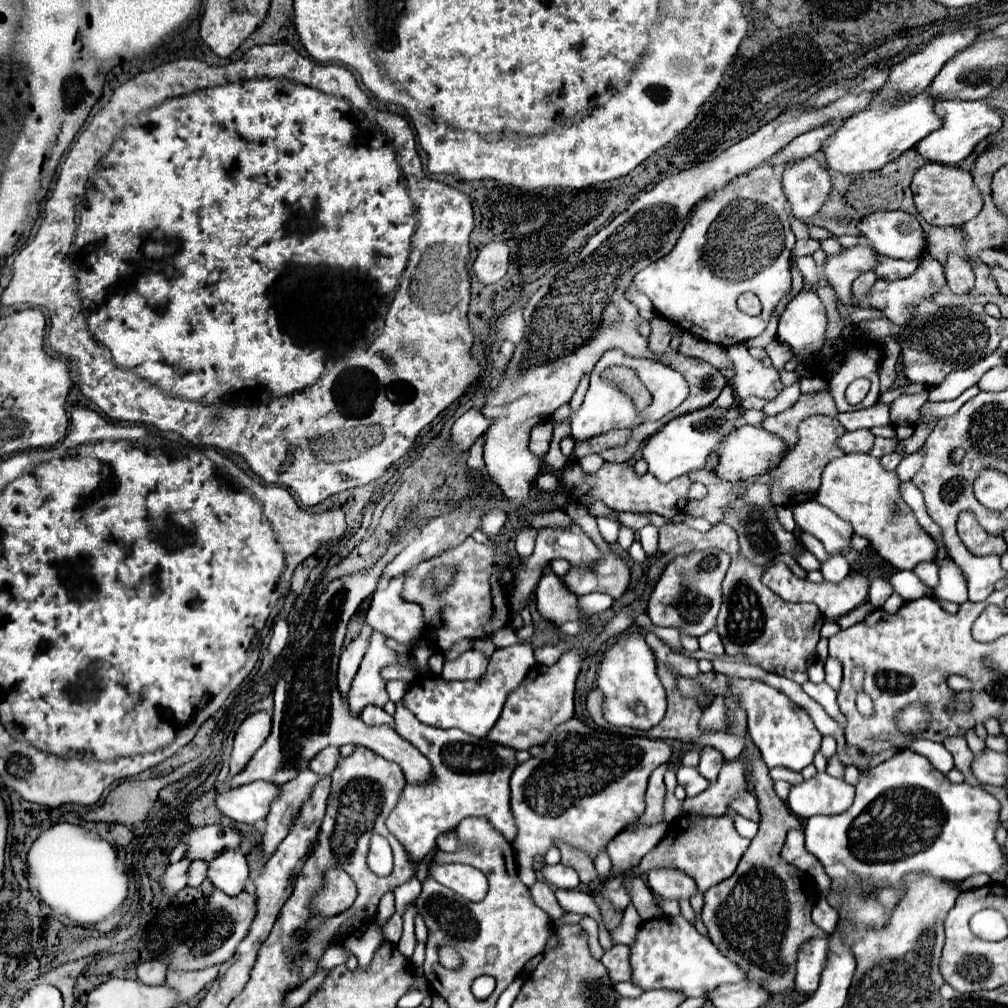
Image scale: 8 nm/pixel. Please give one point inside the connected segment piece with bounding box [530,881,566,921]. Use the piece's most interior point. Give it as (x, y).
(543, 896)

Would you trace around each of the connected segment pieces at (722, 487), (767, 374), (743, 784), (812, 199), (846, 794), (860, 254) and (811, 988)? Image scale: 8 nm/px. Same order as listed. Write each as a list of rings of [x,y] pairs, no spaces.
[[[712,453],[704,469],[690,473],[694,481],[700,481],[706,485],[708,495],[702,500],[689,500],[684,508],[686,514],[703,517],[712,525],[723,520],[726,507],[730,507],[732,499],[744,493],[744,485],[746,485],[746,481],[730,483],[730,481],[720,479],[714,473],[716,465],[718,465],[718,455]]]
[[[744,345],[728,347],[728,355],[736,371],[736,377],[730,383],[738,399],[746,399],[752,395],[774,399],[780,395],[784,385],[780,381],[780,373],[774,367],[764,367],[762,361],[754,359]]]
[[[742,759],[726,761],[718,779],[710,787],[696,795],[686,797],[682,813],[704,813],[704,815],[724,815],[730,809],[730,803],[748,791],[746,767]]]
[[[808,157],[804,163],[800,161],[786,167],[782,189],[790,205],[790,213],[796,219],[808,219],[820,211],[832,189],[832,183],[830,175],[818,165],[818,161]]]
[[[818,773],[800,785],[792,785],[786,803],[796,817],[808,819],[812,815],[840,815],[852,805],[852,799],[852,785],[828,773]]]
[[[862,243],[828,257],[824,265],[824,275],[834,287],[840,303],[844,303],[846,307],[854,307],[850,285],[860,273],[872,271],[872,267],[876,267],[876,253],[866,243]]]
[[[828,937],[810,939],[798,951],[798,973],[796,973],[796,993],[812,995],[820,983],[820,973],[824,971],[828,955]]]

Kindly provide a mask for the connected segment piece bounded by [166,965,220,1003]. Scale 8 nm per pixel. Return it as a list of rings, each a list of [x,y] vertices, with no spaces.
[[[220,965],[216,967],[206,967],[204,971],[168,971],[166,983],[176,989],[180,993],[180,999],[184,999],[184,1003],[188,999],[192,999],[198,991],[202,991],[208,983],[212,983],[218,977]]]

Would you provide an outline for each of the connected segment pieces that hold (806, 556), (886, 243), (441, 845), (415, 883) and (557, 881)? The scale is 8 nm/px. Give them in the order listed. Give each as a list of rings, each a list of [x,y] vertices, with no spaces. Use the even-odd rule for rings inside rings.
[[[804,551],[802,555],[800,555],[800,567],[802,569],[806,569],[806,571],[818,571],[820,569],[820,561],[810,553],[810,551]]]
[[[878,211],[858,223],[870,247],[886,257],[914,260],[926,251],[926,235],[918,219],[904,211]]]
[[[450,831],[450,833],[442,835],[442,837],[438,839],[438,849],[440,849],[440,851],[456,851],[456,849],[460,849],[460,843],[458,843],[458,839],[456,839],[456,833]]]
[[[410,879],[408,883],[400,885],[400,887],[394,891],[394,895],[396,895],[396,911],[398,911],[400,915],[404,915],[404,907],[408,907],[408,903],[414,905],[414,901],[416,901],[418,895],[420,895],[420,891],[422,891],[422,885],[420,885],[418,879]]]
[[[562,863],[544,867],[544,877],[548,883],[552,883],[558,889],[578,889],[580,885],[578,873],[572,867],[566,867]]]

